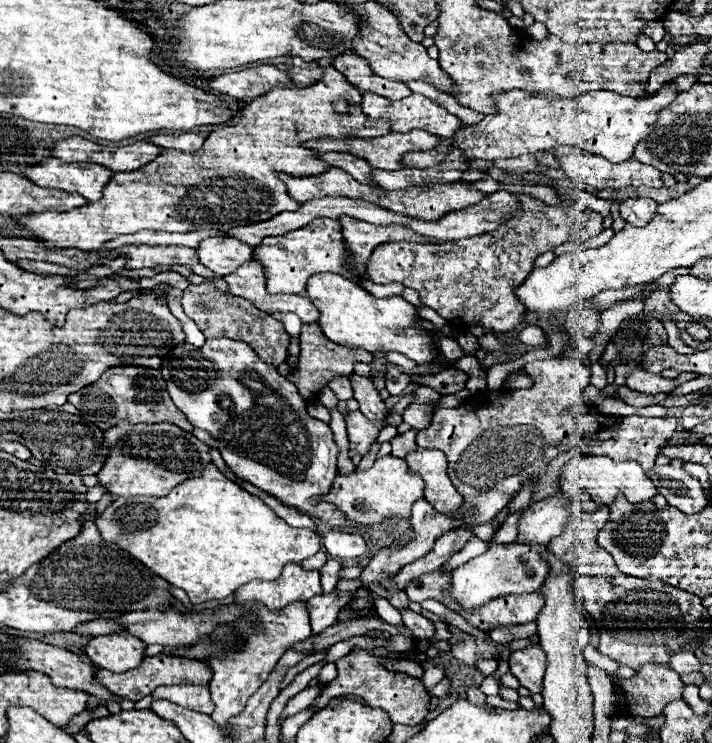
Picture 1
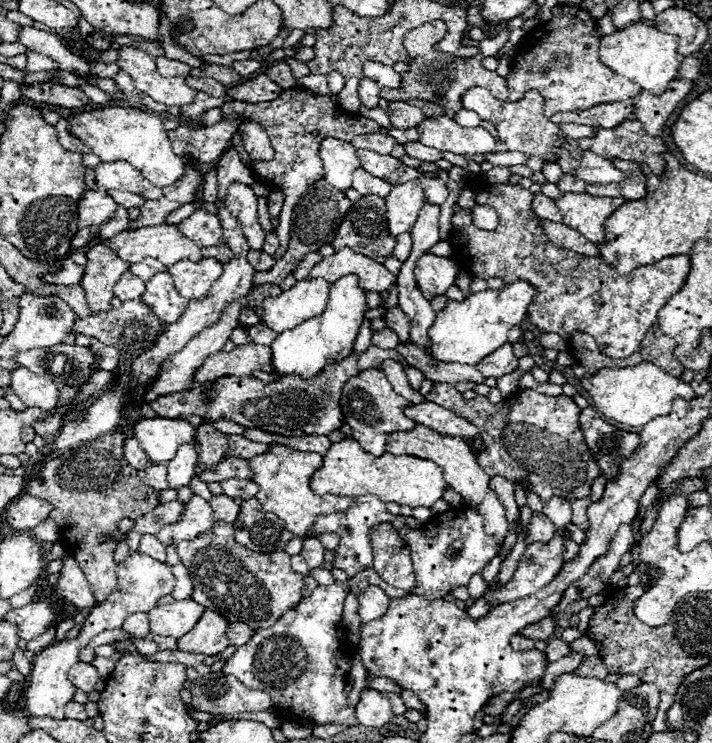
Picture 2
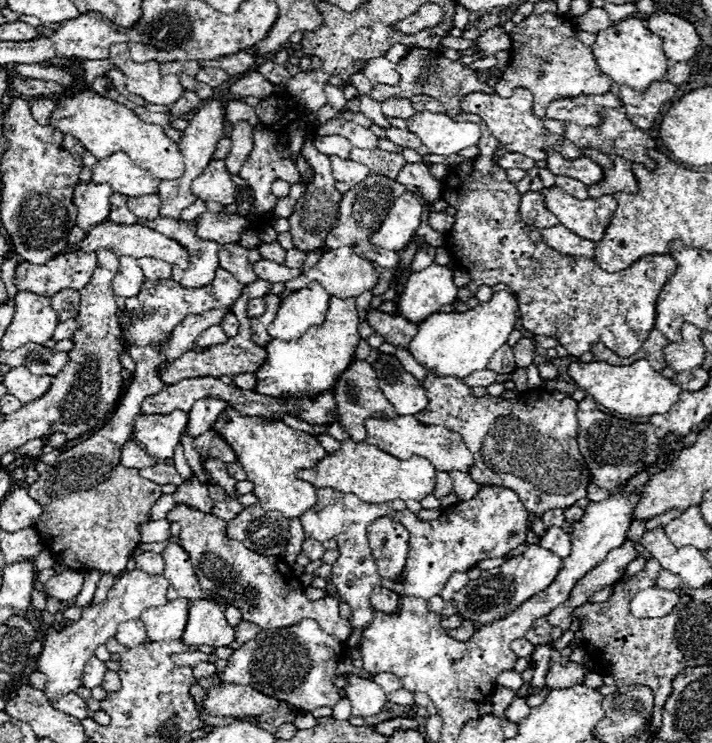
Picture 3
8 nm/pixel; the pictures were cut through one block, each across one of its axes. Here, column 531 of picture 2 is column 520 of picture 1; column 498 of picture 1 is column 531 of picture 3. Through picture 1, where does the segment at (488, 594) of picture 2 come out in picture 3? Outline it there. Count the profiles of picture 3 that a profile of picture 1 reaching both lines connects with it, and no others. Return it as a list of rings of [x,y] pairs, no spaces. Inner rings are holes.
[[[530,544],[528,550],[522,552],[520,556],[506,560],[498,568],[484,570],[480,578],[470,580],[464,590],[454,594],[454,598],[452,598],[454,606],[456,606],[458,614],[462,616],[462,620],[474,620],[476,626],[490,624],[492,620],[514,612],[528,598],[532,598],[534,594],[548,588],[554,582],[554,578],[558,576],[560,564],[562,564],[560,556],[556,556],[554,552],[546,552],[546,548],[542,548],[538,544]]]

